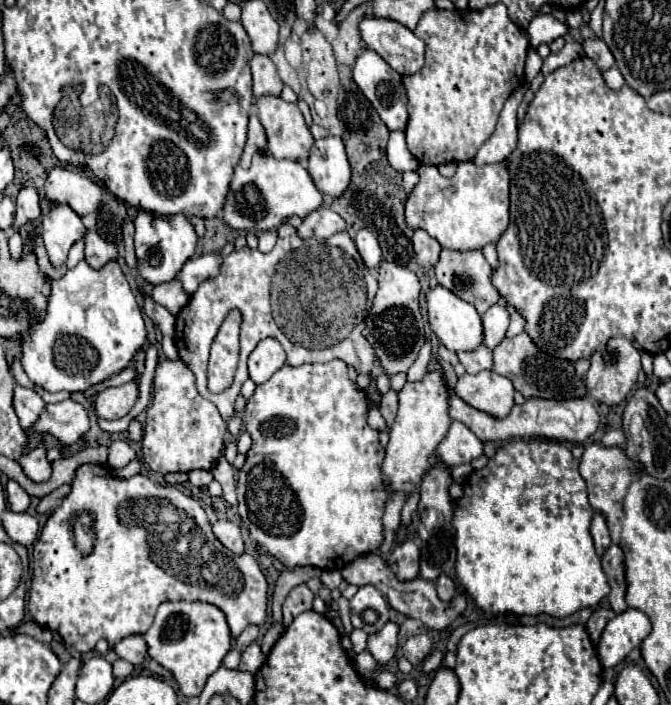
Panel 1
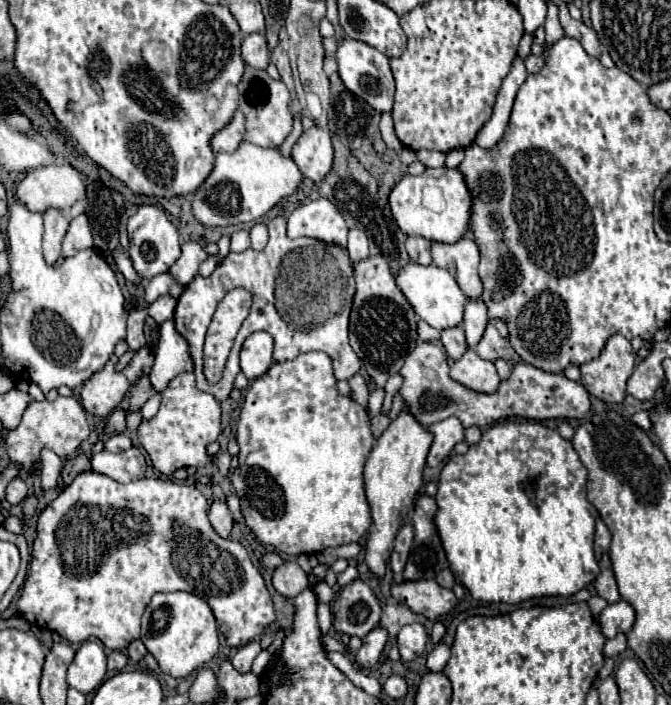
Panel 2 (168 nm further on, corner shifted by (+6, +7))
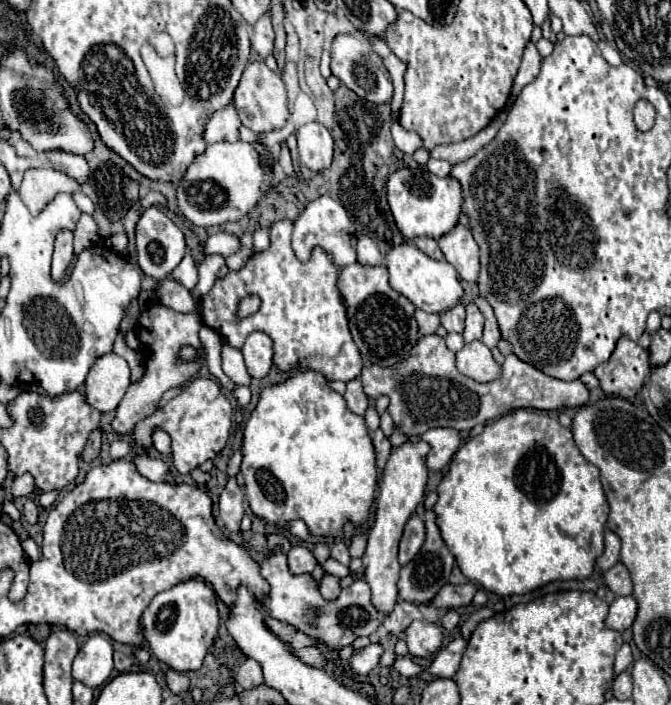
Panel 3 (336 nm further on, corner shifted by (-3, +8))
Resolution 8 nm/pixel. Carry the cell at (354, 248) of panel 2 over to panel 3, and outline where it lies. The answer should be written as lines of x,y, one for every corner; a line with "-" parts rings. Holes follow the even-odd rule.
359,236
357,242
357,262
367,264
367,266
377,266
381,264
381,254
378,245
369,236

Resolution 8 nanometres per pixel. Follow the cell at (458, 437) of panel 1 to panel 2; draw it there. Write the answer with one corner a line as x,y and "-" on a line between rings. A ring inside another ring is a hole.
450,417
450,419
444,419
440,423
430,425
428,431
434,435
434,441
432,441
426,465
438,467
440,463
444,463
450,457
454,445
464,441
464,427
456,417

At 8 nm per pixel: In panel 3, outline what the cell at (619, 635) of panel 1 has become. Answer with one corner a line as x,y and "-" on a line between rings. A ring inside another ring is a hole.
621,596
621,598
615,598
611,602
605,624
609,628
613,628
613,630
625,632
627,628
631,628
635,616
637,616
637,602
635,602
635,598
633,596

